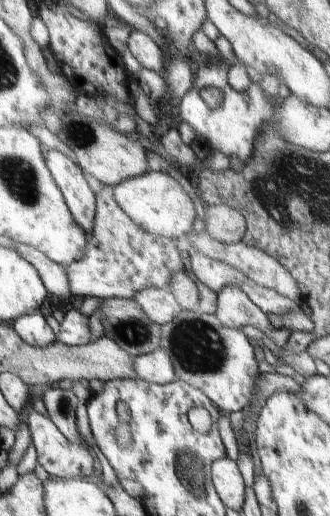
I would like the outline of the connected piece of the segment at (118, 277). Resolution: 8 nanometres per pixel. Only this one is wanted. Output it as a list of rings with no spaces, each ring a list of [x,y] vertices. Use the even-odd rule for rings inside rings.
[[[105,185],[96,193],[96,217],[93,232],[90,234],[90,246],[85,258],[68,267],[72,292],[83,297],[93,296],[101,300],[115,297],[133,299],[136,293],[148,287],[168,288],[177,273],[187,273],[185,260],[173,239],[146,231],[137,224],[117,202],[113,185]]]

